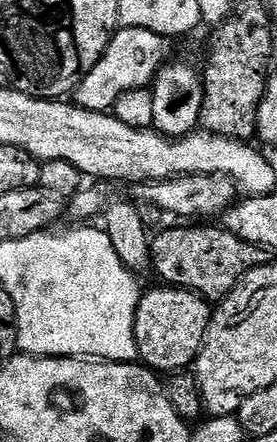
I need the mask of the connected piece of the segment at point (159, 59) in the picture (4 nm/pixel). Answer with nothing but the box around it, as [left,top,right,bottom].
[73,28,168,113]

